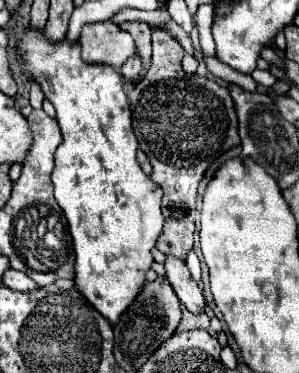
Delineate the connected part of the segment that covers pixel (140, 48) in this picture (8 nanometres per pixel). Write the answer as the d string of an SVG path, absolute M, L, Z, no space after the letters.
M129 21L129 23L121 23L121 29L133 35L135 47L137 47L137 55L143 59L143 73L139 77L143 77L151 65L151 29L147 23L139 23L139 21Z

